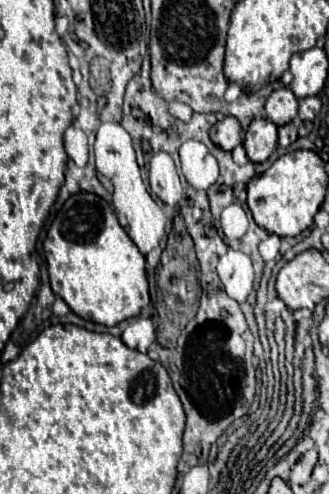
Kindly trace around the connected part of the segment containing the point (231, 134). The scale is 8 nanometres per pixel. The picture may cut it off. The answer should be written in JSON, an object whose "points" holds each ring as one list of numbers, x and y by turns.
{"points":[[224,117,212,127,210,139,222,151,232,151,236,145,242,143,242,127,234,117]]}

